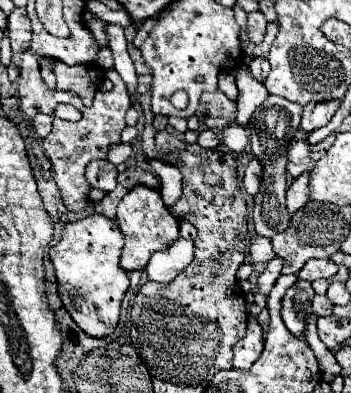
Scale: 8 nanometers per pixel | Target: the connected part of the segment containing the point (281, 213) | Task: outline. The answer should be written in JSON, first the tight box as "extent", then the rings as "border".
{"extent":[249,95,303,237],"border":[[[269,95],[259,111],[253,113],[249,121],[249,143],[251,143],[251,153],[257,161],[263,165],[263,179],[261,179],[261,189],[253,197],[255,199],[255,209],[253,209],[253,223],[255,231],[261,237],[273,237],[289,225],[289,217],[285,211],[285,191],[287,191],[287,147],[293,141],[293,133],[299,129],[301,123],[301,111],[303,107],[299,103],[291,103],[285,97]]]}

